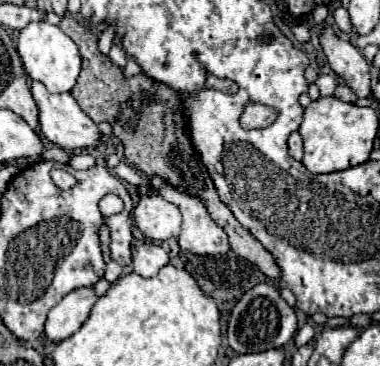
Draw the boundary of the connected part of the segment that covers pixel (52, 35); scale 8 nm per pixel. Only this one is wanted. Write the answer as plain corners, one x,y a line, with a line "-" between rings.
46,20
30,22
28,26
24,26
18,32
16,46
18,46
18,54
22,58
24,70
32,80
42,82
52,94
72,90
72,86
76,84
76,78
78,78
78,72
80,72
80,52
76,48
76,44
58,26
52,26

